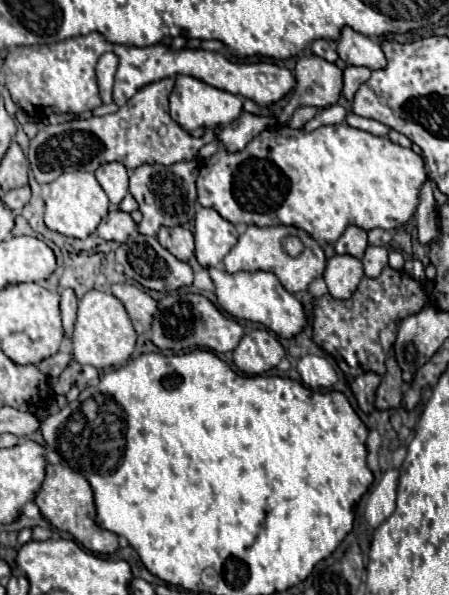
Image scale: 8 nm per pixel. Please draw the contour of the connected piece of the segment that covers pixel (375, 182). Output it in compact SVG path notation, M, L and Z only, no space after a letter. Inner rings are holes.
M340 123L340 125L322 125L320 129L314 129L312 133L304 133L302 129L290 129L288 125L278 125L274 129L266 129L262 131L258 137L254 137L254 141L250 141L250 145L246 145L246 149L238 151L238 153L226 153L226 149L218 149L210 159L206 159L200 165L200 175L196 181L196 189L198 189L198 203L202 207L210 207L214 211L218 211L224 219L228 219L230 223L246 223L246 225L258 225L258 227L268 227L268 225L296 225L300 229L304 229L312 239L320 241L320 243L334 243L348 225L358 225L366 231L380 227L380 229L398 229L402 225L406 225L410 221L410 217L416 213L416 205L418 205L418 185L424 183L428 179L426 171L424 171L424 163L422 157L416 155L412 149L406 149L398 143L392 143L388 137L376 137L372 133L360 131L350 127L348 123Z

